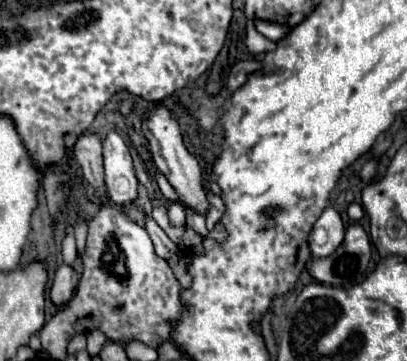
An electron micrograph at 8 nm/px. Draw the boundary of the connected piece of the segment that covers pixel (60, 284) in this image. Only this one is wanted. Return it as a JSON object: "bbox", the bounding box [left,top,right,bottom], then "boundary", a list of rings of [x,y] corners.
{"bbox":[51,264,79,304],"boundary":[[[61,264],[55,272],[55,278],[53,278],[51,302],[53,304],[67,304],[73,298],[77,282],[79,282],[79,278],[77,278],[75,270],[67,264]]]}

